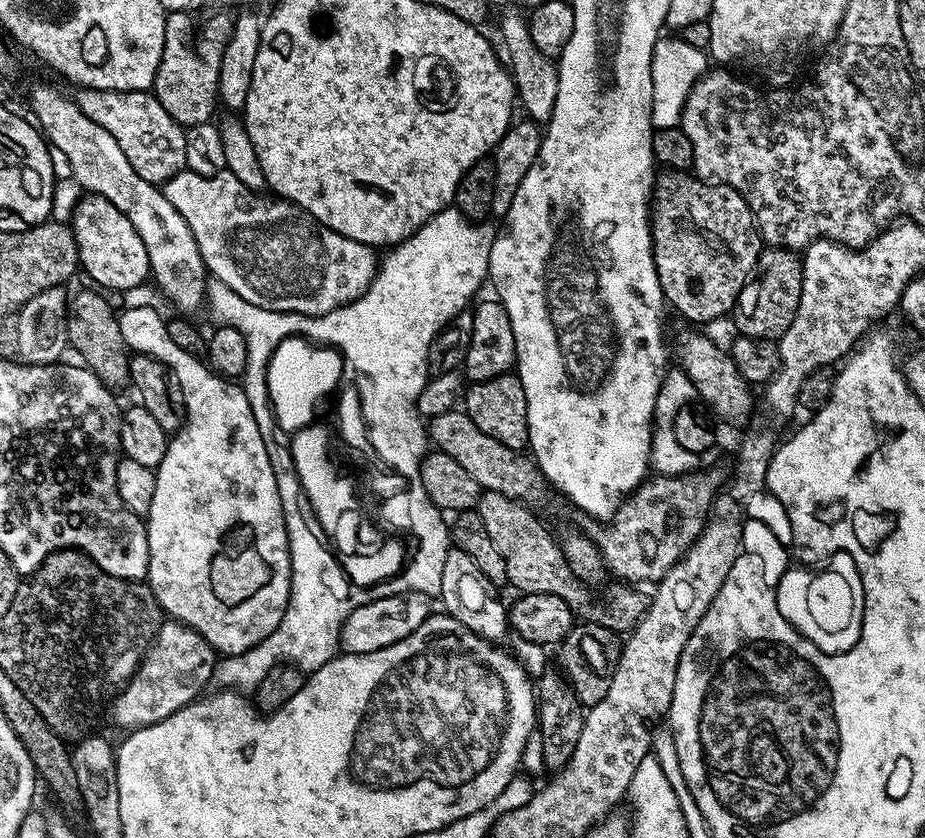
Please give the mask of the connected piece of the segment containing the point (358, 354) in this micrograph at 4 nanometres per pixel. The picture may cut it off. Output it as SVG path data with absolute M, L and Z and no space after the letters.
M449 206L440 211L437 216L429 218L427 224L391 249L388 257L381 259L378 264L376 277L372 279L367 290L357 300L349 304L330 310L321 316L303 316L297 312L275 312L266 310L262 306L254 306L254 302L246 302L230 286L221 280L213 279L206 288L206 308L212 311L217 325L234 326L246 338L248 347L248 368L242 377L242 387L250 406L254 410L254 418L258 422L258 430L262 434L262 442L270 440L270 420L264 404L264 366L270 354L270 348L276 346L278 338L292 332L304 332L308 336L328 340L318 350L344 350L344 365L342 378L347 384L358 384L358 404L384 404L384 410L358 410L358 418L366 418L368 422L376 424L376 446L378 452L374 455L388 456L388 452L398 452L402 446L408 450L408 444L422 444L422 433L426 431L423 419L418 418L416 400L430 379L428 367L428 351L430 342L434 342L437 332L441 328L453 323L461 312L469 307L468 299L479 290L489 279L488 259L492 244L496 240L497 229L491 228L488 222L473 222L460 213L459 208Z

